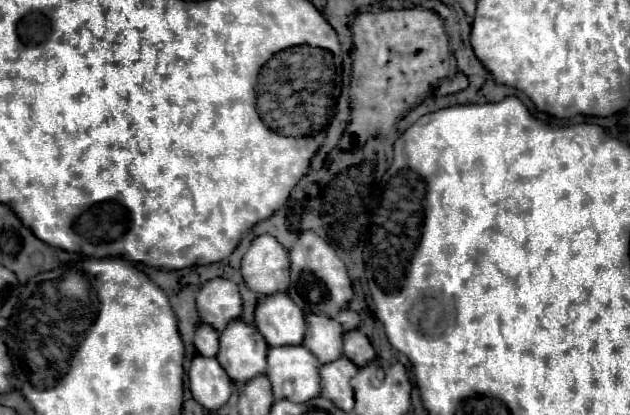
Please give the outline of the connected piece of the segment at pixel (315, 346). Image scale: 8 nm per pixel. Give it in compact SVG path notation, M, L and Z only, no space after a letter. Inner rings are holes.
M309 313L305 317L307 321L307 331L303 345L319 357L321 363L335 361L343 355L343 327L325 315L315 315Z

